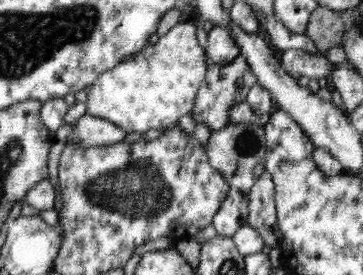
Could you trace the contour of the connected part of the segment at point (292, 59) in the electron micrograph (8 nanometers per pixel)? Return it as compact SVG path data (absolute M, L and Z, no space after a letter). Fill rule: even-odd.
M294 49L282 51L280 61L285 72L297 79L300 76L307 76L311 80L328 79L336 67L323 54L305 53Z

